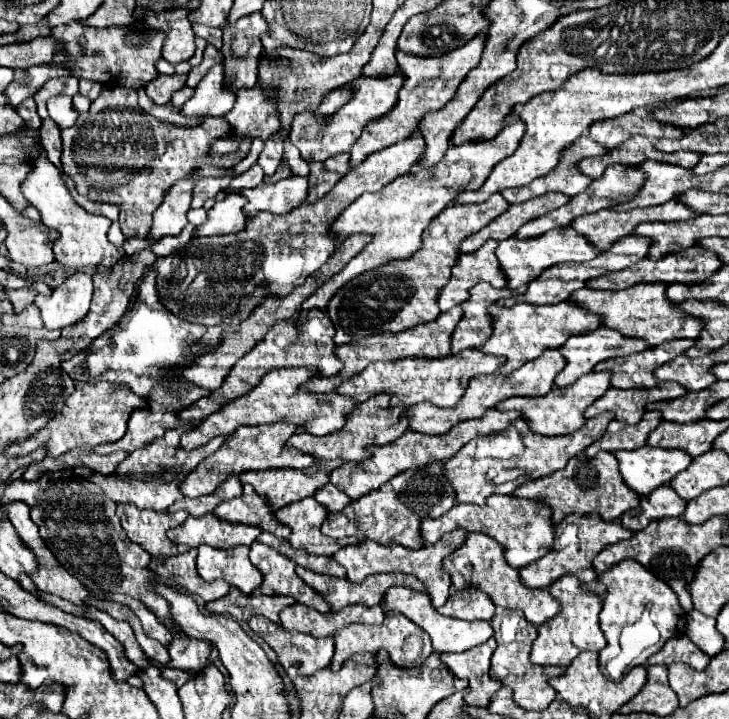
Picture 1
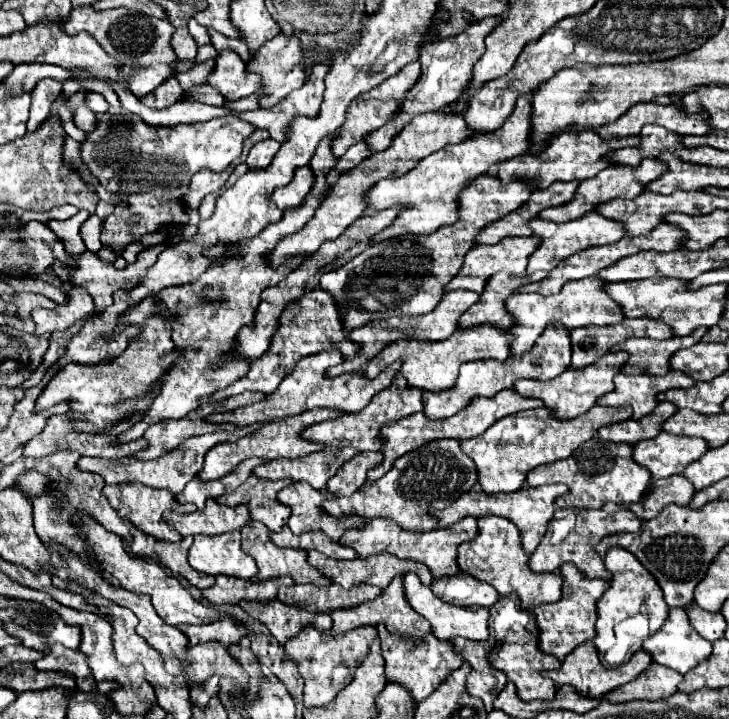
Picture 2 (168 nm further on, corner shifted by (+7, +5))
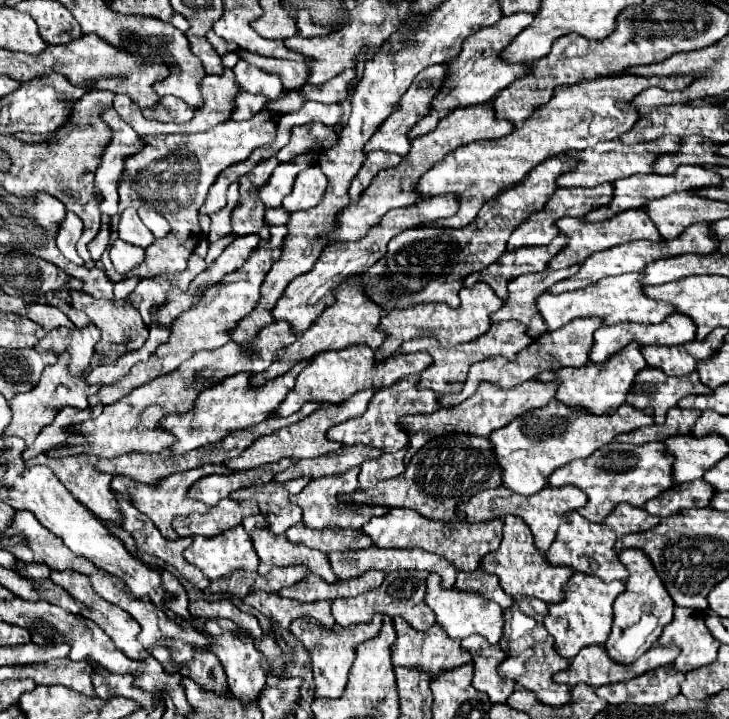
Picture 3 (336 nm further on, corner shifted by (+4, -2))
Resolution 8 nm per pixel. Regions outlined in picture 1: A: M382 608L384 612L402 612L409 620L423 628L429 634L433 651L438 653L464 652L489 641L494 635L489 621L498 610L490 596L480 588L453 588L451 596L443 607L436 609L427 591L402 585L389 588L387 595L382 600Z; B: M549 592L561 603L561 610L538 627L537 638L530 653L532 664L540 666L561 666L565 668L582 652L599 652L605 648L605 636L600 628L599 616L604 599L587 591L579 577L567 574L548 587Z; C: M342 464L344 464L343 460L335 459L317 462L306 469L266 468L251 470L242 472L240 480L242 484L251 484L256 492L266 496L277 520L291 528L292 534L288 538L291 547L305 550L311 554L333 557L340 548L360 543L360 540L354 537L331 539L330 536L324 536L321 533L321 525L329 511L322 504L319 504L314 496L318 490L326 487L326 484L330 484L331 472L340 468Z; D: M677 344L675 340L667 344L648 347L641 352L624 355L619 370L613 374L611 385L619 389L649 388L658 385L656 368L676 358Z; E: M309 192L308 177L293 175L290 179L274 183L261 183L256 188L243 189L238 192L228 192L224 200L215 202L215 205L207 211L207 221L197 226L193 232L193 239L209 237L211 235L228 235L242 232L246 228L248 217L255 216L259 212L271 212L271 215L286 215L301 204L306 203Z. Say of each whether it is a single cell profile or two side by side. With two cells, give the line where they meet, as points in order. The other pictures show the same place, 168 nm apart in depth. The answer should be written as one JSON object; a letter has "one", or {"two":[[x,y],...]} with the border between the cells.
{"A":{"two":[[437,610],[444,615],[461,619],[485,619],[488,621]]},"B":"one","C":{"two":[[313,497],[307,496],[303,499],[286,503],[274,511]]},"D":"one","E":{"two":[[236,192],[244,197],[243,211],[248,216]]}}

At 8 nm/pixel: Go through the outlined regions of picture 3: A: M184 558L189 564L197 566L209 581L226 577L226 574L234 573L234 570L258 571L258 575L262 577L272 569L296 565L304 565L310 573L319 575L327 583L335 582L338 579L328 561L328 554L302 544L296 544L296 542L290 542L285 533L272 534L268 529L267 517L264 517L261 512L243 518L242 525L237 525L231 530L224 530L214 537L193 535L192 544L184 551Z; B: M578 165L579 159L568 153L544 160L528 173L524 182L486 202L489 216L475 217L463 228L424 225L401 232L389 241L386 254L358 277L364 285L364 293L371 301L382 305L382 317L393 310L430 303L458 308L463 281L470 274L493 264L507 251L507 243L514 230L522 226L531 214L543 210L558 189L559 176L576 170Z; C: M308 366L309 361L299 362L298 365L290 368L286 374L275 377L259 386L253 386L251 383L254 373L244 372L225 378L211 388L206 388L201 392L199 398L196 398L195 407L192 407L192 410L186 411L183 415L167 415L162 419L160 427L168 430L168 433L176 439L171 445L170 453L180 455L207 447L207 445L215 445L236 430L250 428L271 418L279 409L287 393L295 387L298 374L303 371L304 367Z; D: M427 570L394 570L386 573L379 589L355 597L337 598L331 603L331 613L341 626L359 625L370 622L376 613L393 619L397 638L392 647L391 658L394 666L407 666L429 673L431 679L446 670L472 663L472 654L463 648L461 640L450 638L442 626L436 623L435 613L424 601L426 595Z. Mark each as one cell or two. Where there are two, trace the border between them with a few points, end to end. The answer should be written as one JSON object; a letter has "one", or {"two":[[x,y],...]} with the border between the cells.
{"A":{"two":[[242,524],[242,527],[250,535],[254,551],[258,555],[258,570]]},"B":"one","C":"one","D":{"two":[[393,619],[396,616],[402,616],[413,627],[423,630],[435,623]]}}

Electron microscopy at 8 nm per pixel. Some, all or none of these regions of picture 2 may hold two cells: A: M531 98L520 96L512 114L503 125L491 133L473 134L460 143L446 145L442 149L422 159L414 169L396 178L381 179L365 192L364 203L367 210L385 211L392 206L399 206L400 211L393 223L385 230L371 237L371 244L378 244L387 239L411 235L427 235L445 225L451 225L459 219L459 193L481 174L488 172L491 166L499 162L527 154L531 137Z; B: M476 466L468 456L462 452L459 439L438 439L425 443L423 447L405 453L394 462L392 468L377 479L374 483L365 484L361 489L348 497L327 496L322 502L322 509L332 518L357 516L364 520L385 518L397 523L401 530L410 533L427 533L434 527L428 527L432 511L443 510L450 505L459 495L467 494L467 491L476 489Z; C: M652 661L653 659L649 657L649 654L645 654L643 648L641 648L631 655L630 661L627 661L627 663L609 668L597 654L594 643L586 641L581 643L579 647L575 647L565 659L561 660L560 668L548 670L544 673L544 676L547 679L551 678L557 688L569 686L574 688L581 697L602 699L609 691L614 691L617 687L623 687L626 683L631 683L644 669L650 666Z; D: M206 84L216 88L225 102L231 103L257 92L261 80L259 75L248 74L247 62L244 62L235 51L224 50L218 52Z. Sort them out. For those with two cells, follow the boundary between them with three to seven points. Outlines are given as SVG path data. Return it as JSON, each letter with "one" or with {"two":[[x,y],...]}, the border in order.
{"A":"one","B":"one","C":"one","D":"one"}

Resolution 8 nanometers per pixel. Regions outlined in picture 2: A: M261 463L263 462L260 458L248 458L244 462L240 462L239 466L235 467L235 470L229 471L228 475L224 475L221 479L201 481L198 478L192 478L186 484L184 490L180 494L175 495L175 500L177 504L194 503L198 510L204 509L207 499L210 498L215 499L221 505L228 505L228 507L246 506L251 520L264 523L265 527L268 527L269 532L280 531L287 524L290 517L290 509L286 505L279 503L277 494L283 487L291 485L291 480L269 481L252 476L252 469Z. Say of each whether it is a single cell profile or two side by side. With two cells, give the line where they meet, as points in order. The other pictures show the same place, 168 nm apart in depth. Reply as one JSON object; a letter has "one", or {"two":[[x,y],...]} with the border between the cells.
{"A":{"two":[[251,477],[248,477],[230,492],[224,493],[215,499]]}}

